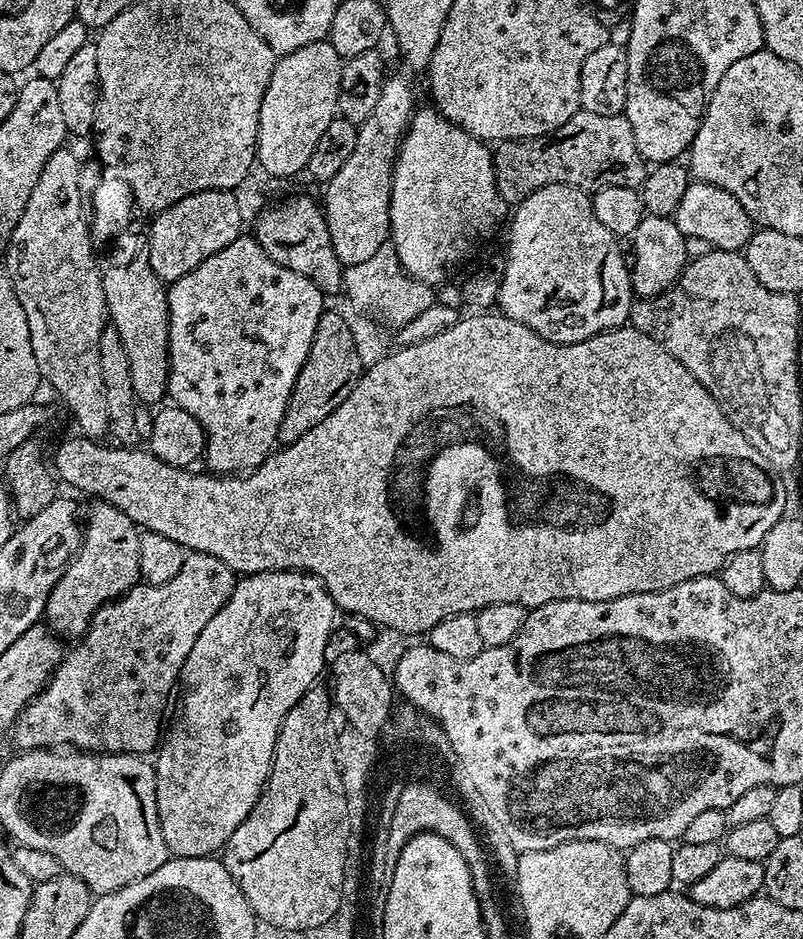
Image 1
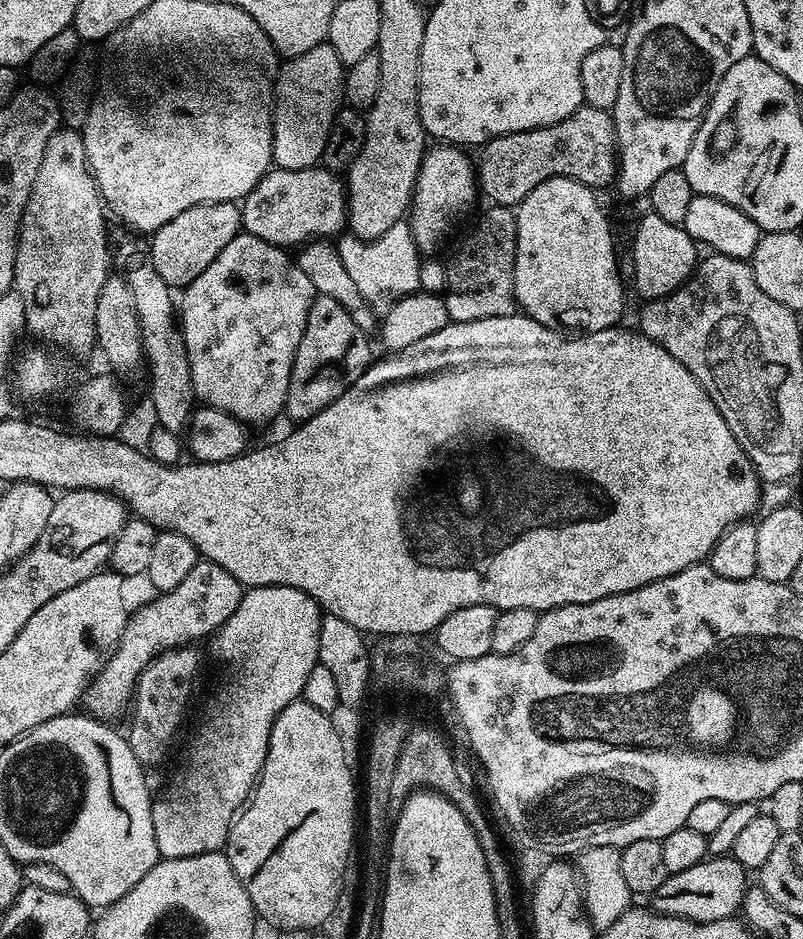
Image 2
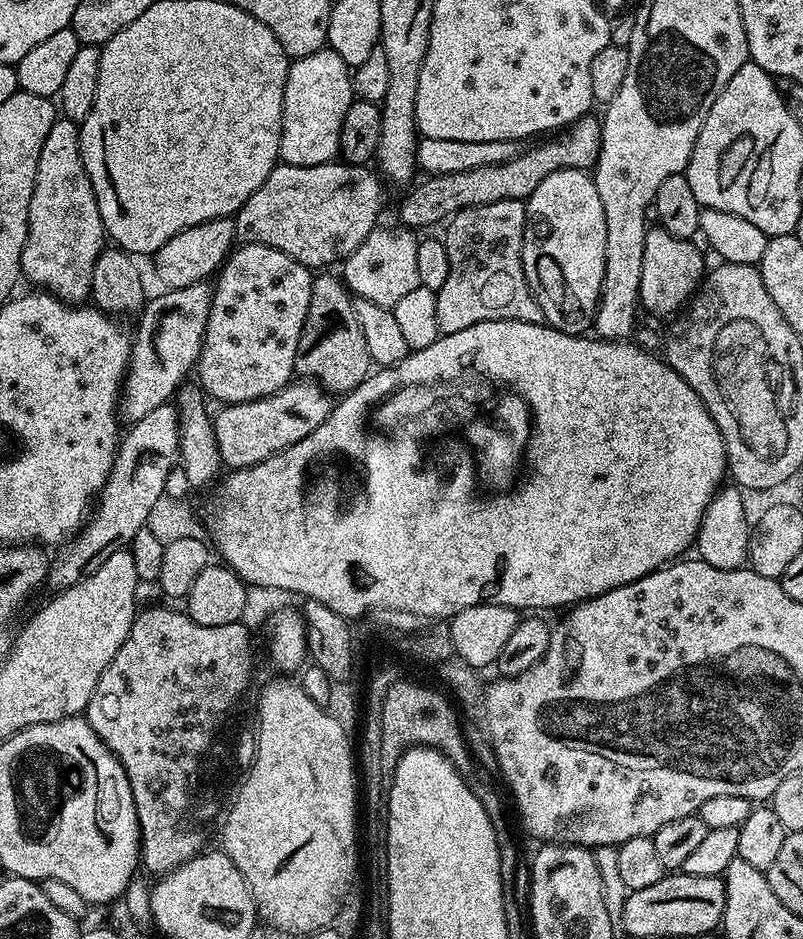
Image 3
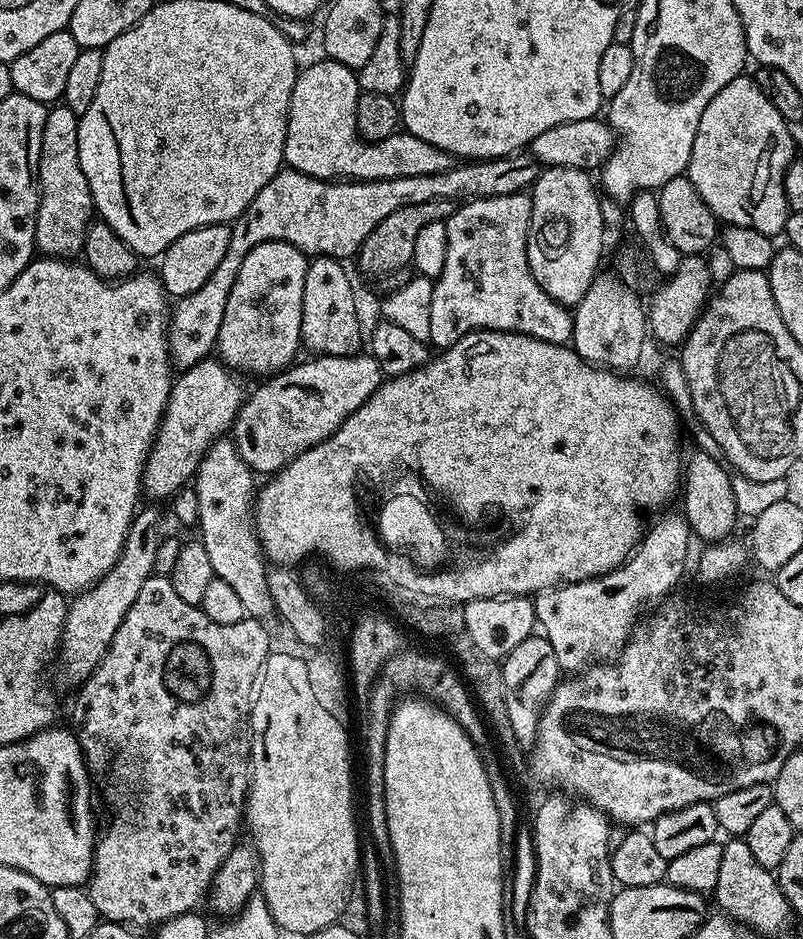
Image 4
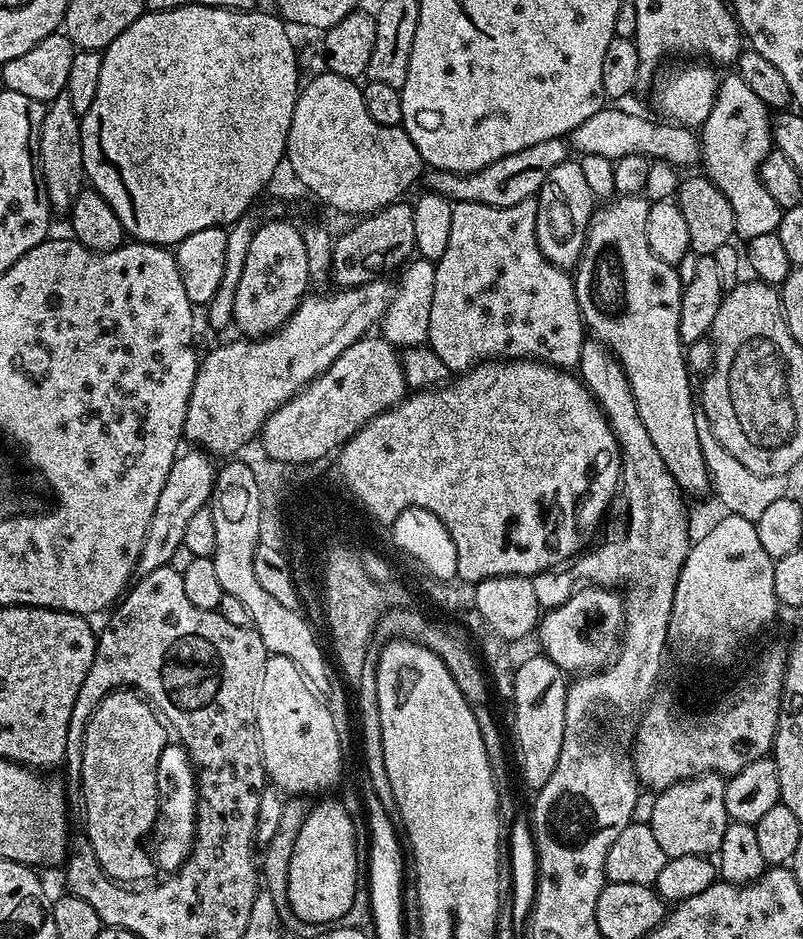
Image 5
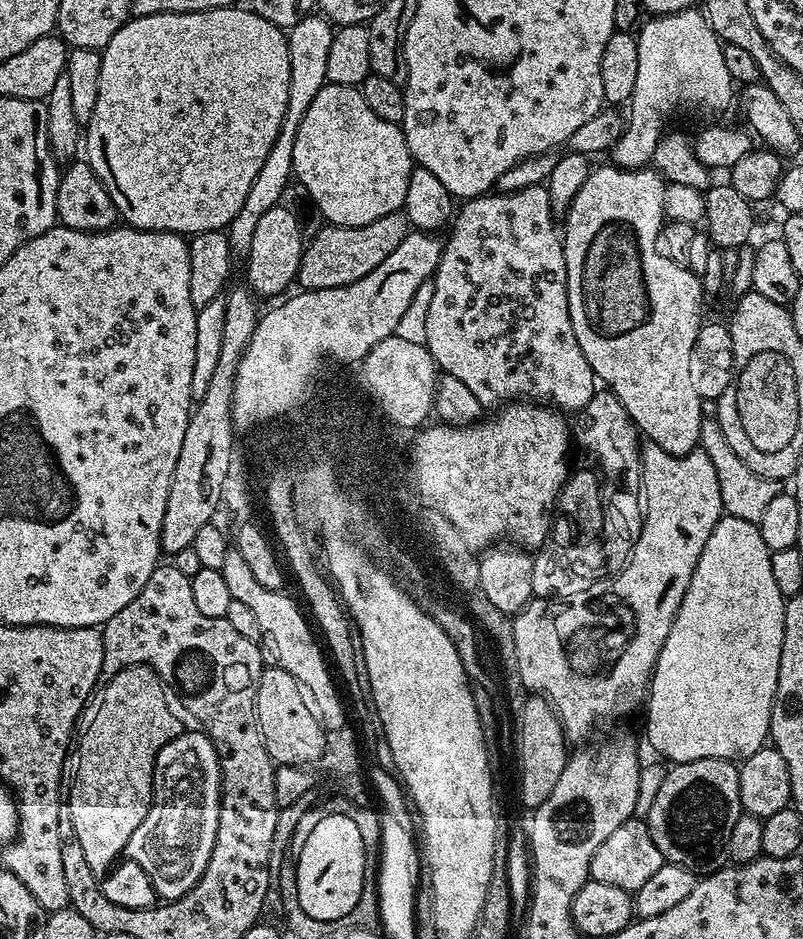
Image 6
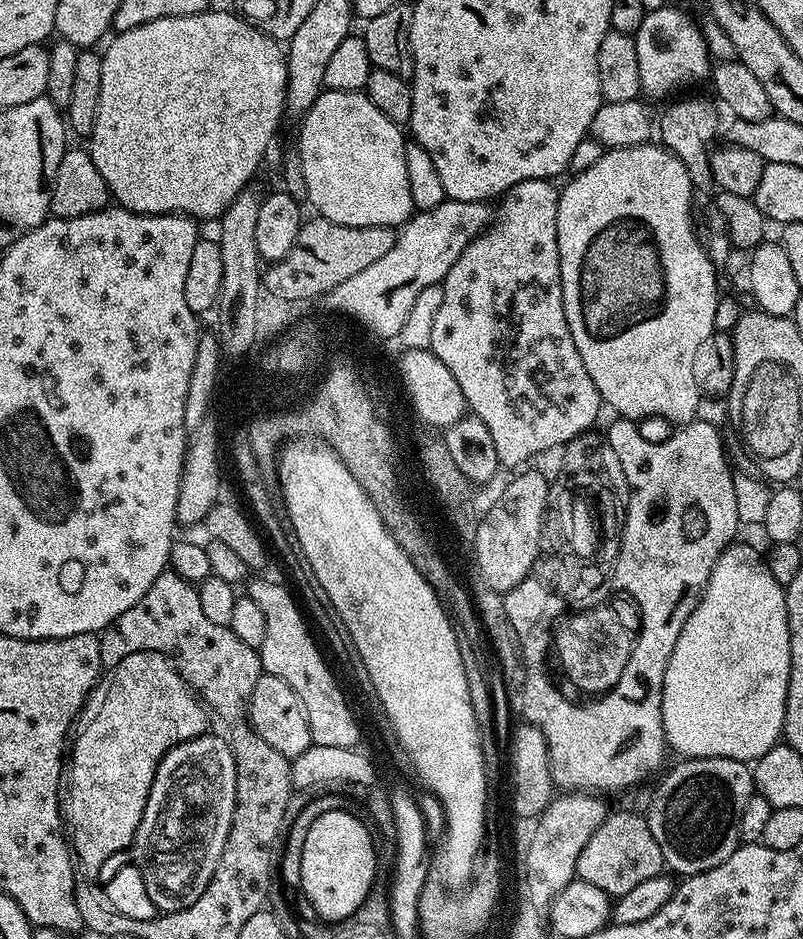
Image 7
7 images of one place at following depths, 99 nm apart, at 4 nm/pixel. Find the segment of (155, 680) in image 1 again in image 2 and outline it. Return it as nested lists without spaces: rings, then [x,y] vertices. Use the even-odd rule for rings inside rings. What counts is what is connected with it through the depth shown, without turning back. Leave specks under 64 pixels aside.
[[[197,559],[194,570],[186,574],[179,586],[157,595],[157,600],[142,605],[137,612],[135,609],[129,615],[128,625],[124,627],[116,647],[101,663],[92,683],[84,689],[82,704],[88,707],[85,708],[87,715],[105,722],[116,722],[123,712],[125,715],[136,691],[136,679],[146,665],[161,652],[200,642],[196,640],[203,636],[211,637],[226,622],[226,618],[238,610],[245,591],[244,585],[230,574],[230,570],[222,570],[222,566],[206,559]]]

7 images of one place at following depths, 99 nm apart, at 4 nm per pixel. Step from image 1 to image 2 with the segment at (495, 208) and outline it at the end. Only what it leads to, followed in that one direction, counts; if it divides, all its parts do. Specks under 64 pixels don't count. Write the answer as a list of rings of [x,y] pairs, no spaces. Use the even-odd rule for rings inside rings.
[[[447,142],[439,146],[432,146],[424,153],[424,161],[420,167],[420,173],[416,179],[416,190],[412,194],[410,205],[410,225],[413,232],[414,242],[419,251],[424,254],[432,254],[436,247],[444,240],[444,235],[452,228],[452,223],[478,200],[478,172],[474,167],[474,160],[467,156],[465,149],[460,146],[453,146]]]

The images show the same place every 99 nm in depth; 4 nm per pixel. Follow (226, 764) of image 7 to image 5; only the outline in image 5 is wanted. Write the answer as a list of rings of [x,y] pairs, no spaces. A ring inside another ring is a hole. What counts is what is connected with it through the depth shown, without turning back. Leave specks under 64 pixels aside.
[[[169,744],[164,748],[159,756],[156,781],[159,788],[160,812],[156,815],[156,826],[150,833],[150,855],[161,873],[171,874],[187,862],[196,838],[198,778],[183,745]]]

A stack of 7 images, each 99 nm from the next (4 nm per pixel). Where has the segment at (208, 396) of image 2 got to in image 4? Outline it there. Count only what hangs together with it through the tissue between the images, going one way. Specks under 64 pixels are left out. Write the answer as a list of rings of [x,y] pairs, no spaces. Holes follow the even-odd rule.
[[[284,240],[262,242],[262,246],[254,246],[254,250],[242,258],[238,278],[234,278],[234,290],[230,290],[230,299],[226,302],[226,314],[222,314],[222,330],[218,330],[216,339],[219,359],[233,372],[253,372],[260,376],[256,378],[267,378],[283,372],[297,359],[296,351],[302,348],[302,286],[306,286],[308,262],[309,257]]]

